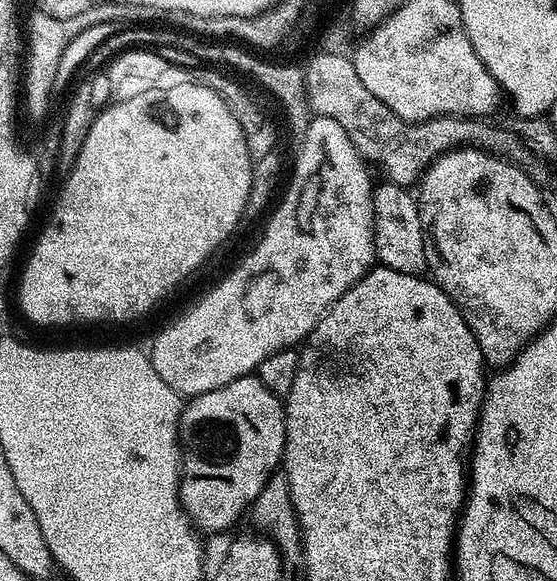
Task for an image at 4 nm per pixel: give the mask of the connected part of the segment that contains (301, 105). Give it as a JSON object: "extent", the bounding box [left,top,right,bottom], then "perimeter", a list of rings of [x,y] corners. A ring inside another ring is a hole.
{"extent":[85,27,313,150],"perimeter":[[[139,27],[137,29],[123,29],[117,33],[107,36],[99,45],[95,46],[87,55],[85,65],[87,71],[91,73],[98,72],[101,68],[108,66],[113,59],[119,54],[128,51],[132,47],[160,47],[163,45],[173,45],[178,49],[187,50],[197,56],[197,58],[210,64],[221,67],[227,65],[253,77],[261,86],[265,87],[275,98],[279,99],[285,109],[285,113],[290,121],[289,133],[291,135],[291,143],[294,150],[300,150],[303,147],[303,142],[306,141],[307,129],[310,128],[310,121],[313,118],[310,109],[309,98],[306,95],[306,81],[304,70],[299,66],[285,63],[271,63],[269,61],[261,61],[259,58],[251,55],[250,50],[244,46],[230,43],[231,45],[213,45],[201,44],[187,35],[177,35],[169,29],[147,29]],[[209,60],[209,61],[208,61]],[[102,66],[102,67],[101,67]]]}

